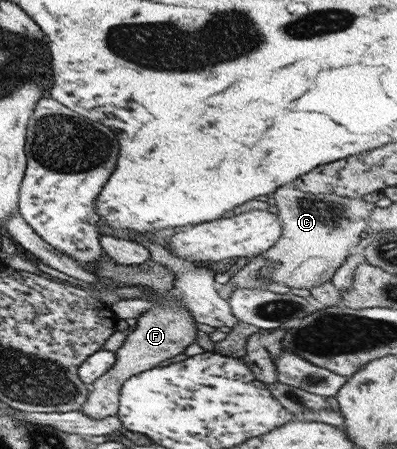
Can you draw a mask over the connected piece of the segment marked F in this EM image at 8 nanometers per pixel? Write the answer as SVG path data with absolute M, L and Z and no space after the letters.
M168 290L166 292L154 291L153 295L147 298L150 307L136 317L135 328L129 329L125 334L124 341L114 353L115 363L89 385L86 400L78 409L82 415L90 419L115 416L119 406L120 388L124 381L137 373L158 367L158 364L164 360L182 354L189 344L195 342L198 330L195 326L196 321L188 315L184 307L168 301L171 295L175 294Z

